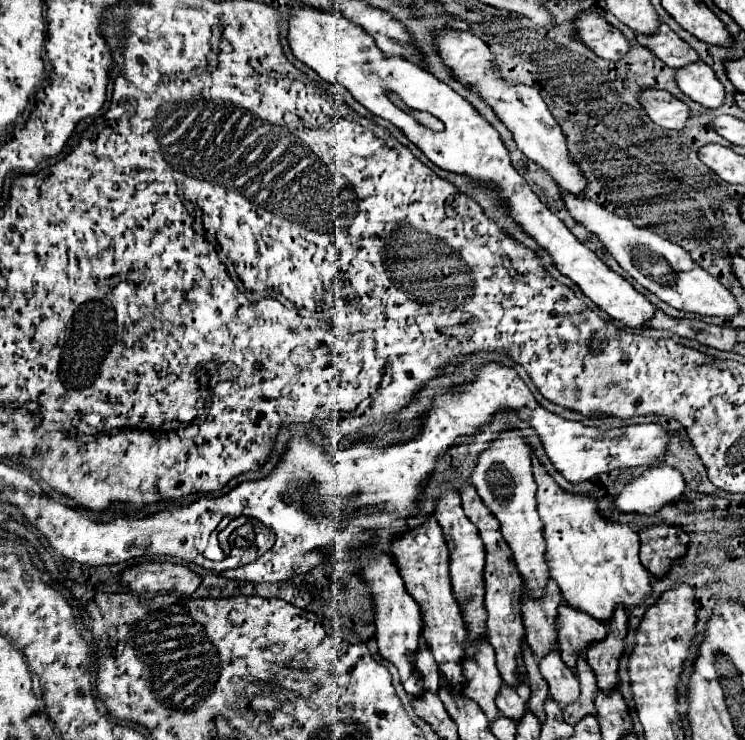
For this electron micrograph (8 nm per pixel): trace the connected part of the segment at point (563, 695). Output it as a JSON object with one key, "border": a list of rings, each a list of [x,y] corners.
{"border":[[[559,651],[545,655],[539,661],[539,669],[543,679],[549,683],[549,697],[557,701],[561,707],[571,705],[579,697],[579,681],[575,673],[561,661]]]}

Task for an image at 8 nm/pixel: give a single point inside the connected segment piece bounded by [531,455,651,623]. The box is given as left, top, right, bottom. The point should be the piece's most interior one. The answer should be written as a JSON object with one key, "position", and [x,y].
{"position":[596,563]}

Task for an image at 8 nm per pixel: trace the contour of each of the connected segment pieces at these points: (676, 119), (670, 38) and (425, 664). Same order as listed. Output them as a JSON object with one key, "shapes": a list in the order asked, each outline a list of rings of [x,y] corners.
{"shapes":[[[[641,89],[641,93],[637,95],[637,101],[651,117],[651,121],[655,121],[659,127],[683,129],[685,121],[689,119],[689,107],[667,91]]],[[[661,23],[657,31],[651,35],[637,33],[637,43],[647,47],[655,57],[659,57],[671,69],[679,69],[681,65],[699,59],[697,53],[693,53],[693,49],[685,41],[681,41],[665,23]]],[[[421,645],[421,649],[417,651],[417,669],[419,673],[439,673],[437,663],[433,661],[433,657],[429,657],[429,649],[425,649],[425,645]]]]}

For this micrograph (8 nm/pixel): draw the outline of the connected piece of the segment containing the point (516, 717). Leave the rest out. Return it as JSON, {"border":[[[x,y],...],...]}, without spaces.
{"border":[[[521,683],[517,689],[505,685],[505,689],[501,689],[501,697],[497,697],[497,707],[501,715],[519,723],[521,717],[527,713],[529,697],[531,697],[531,689],[527,683]]]}

